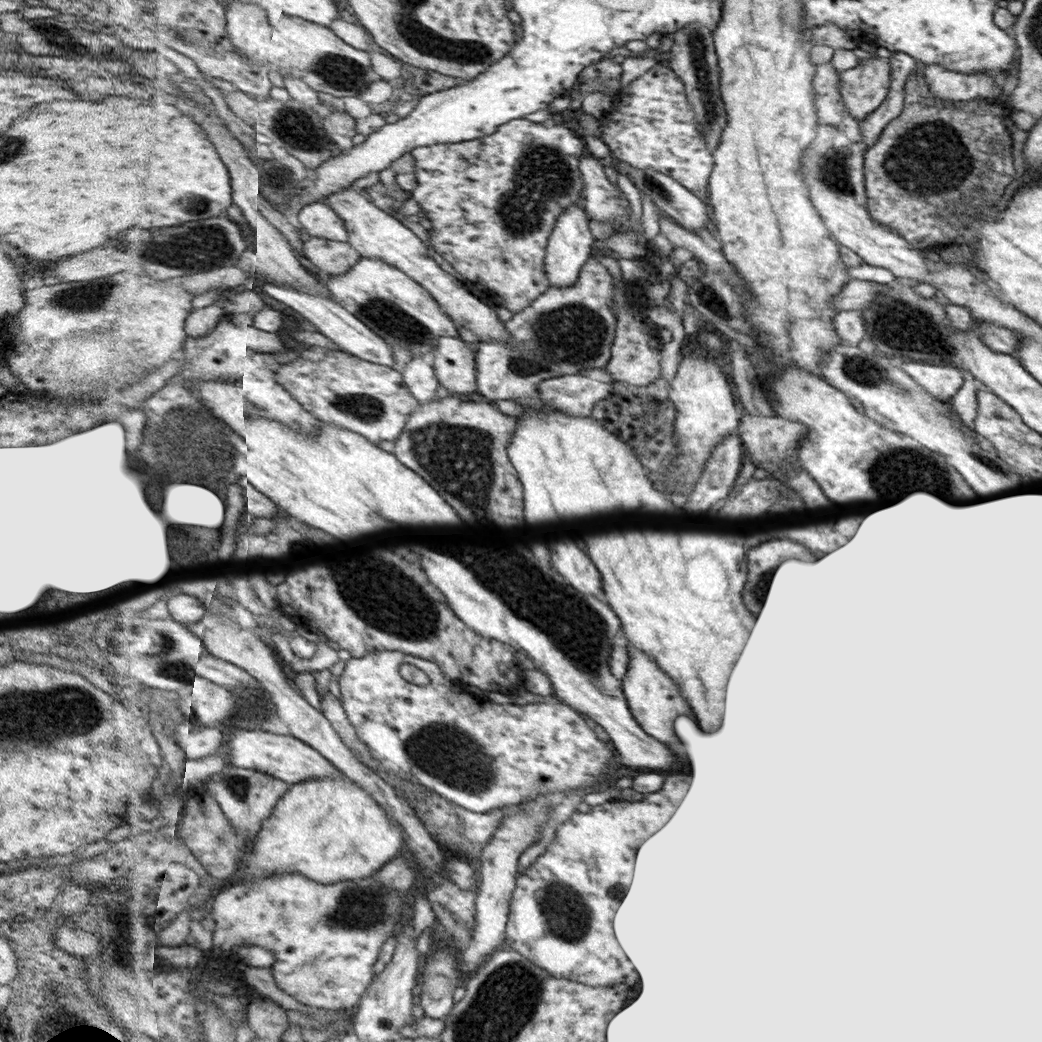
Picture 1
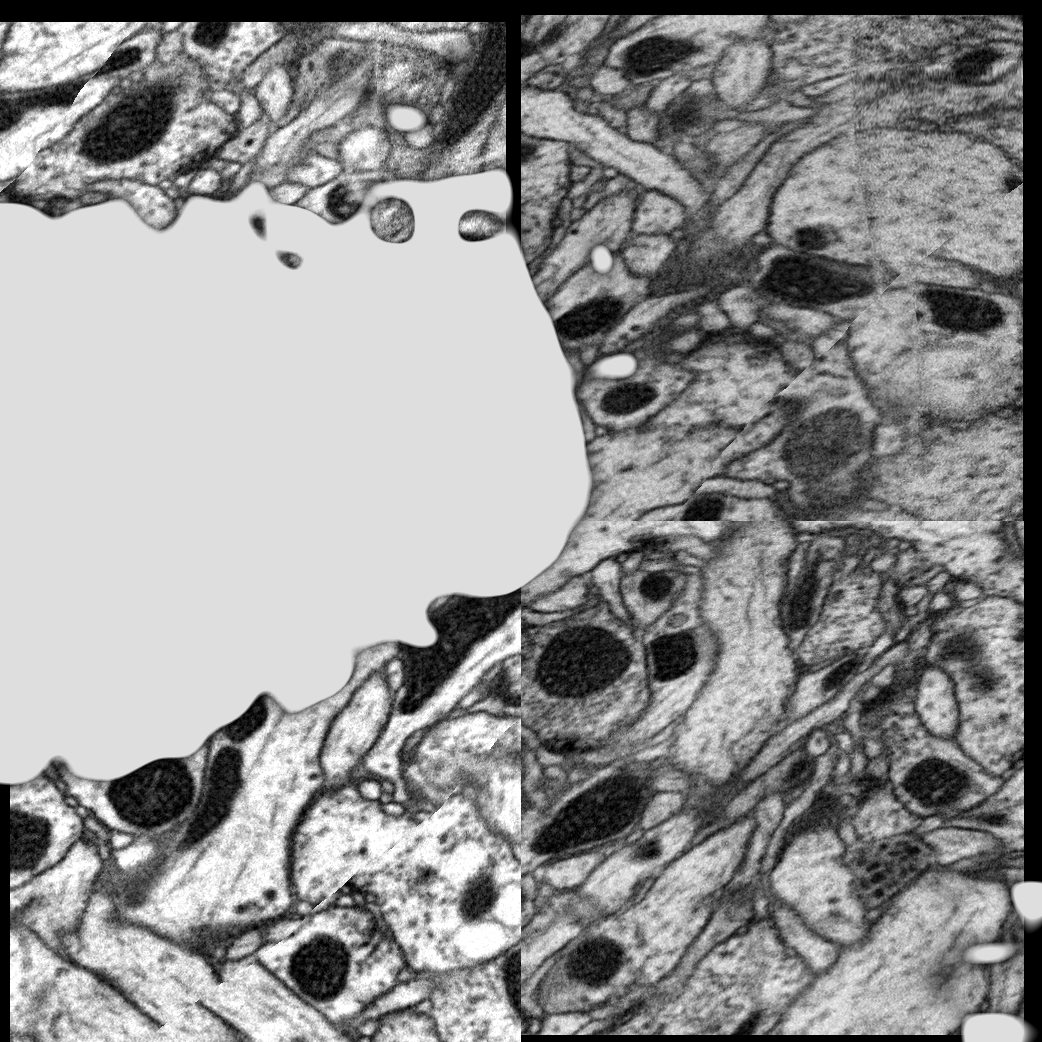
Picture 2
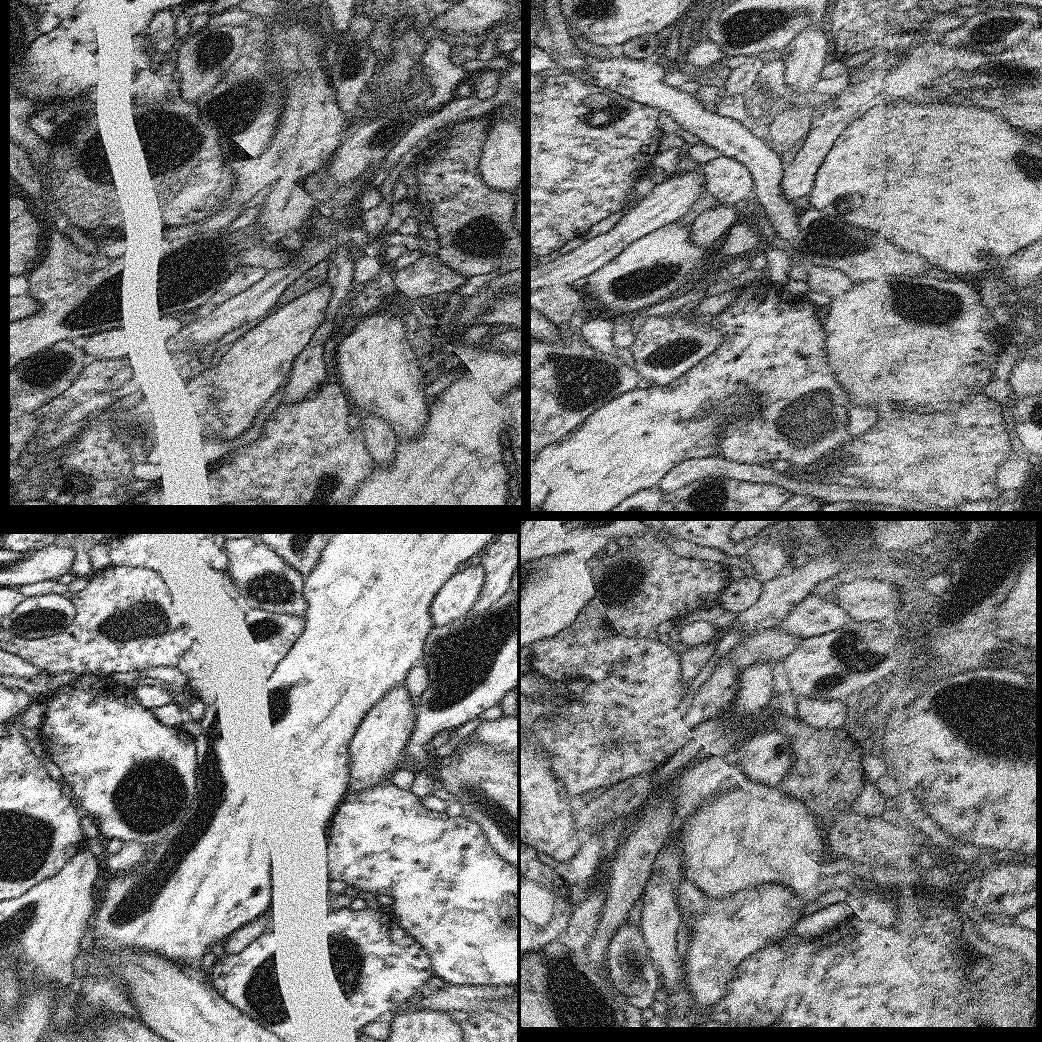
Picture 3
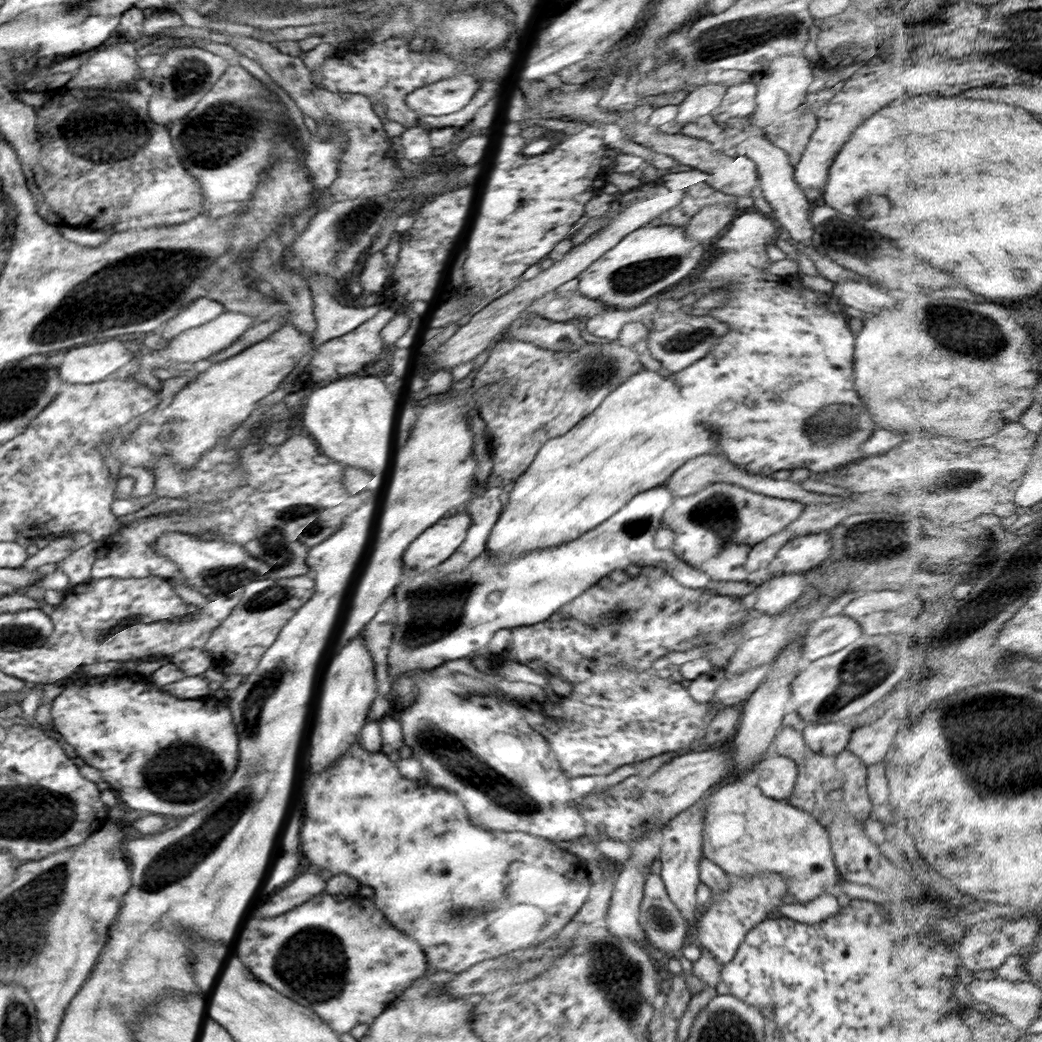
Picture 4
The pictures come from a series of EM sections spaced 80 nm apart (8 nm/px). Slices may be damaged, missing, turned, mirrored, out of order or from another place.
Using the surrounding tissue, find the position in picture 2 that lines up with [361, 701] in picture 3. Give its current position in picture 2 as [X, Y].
[335, 706]

